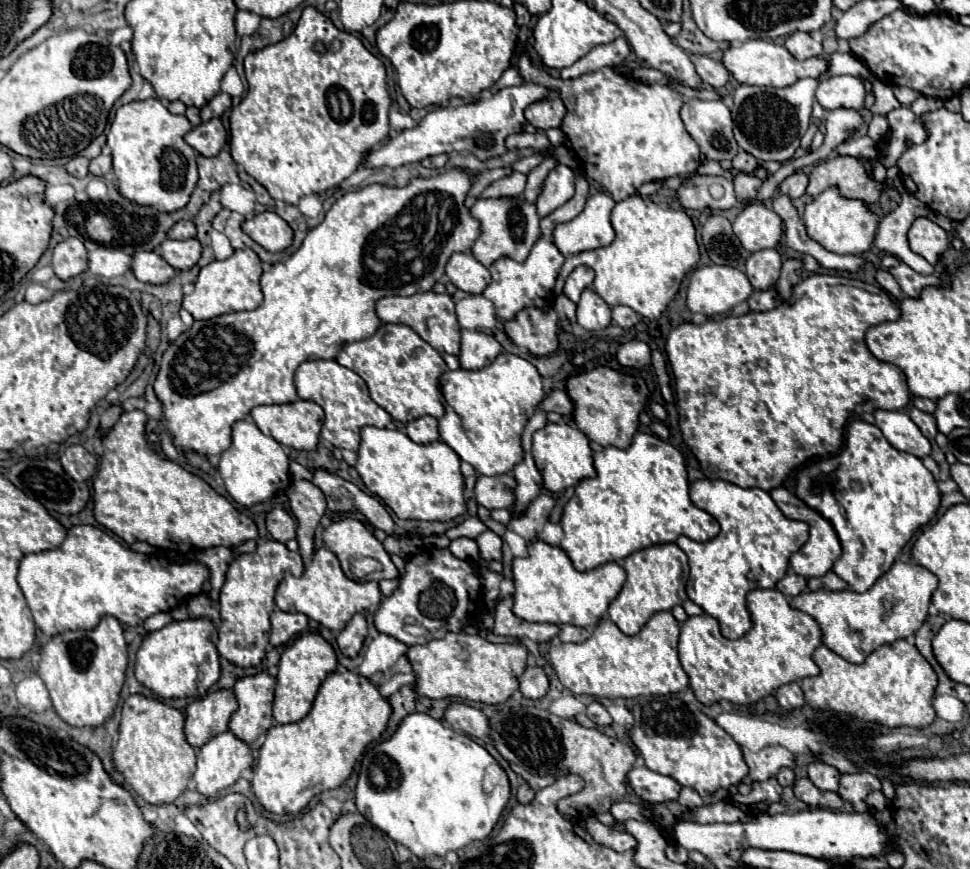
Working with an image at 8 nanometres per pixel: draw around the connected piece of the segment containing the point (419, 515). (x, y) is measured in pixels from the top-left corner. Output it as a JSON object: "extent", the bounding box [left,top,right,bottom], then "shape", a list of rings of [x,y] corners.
{"extent":[354,427,466,521],"shape":[[[364,427],[354,469],[372,495],[378,495],[400,519],[450,521],[466,513],[464,477],[458,455],[442,441],[418,445],[398,429]]]}

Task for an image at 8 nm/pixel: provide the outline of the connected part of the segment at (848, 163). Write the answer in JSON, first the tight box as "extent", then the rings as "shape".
{"extent":[806,157,882,205],"shape":[[[830,157],[812,169],[806,193],[816,197],[828,187],[836,187],[846,199],[860,199],[868,205],[882,195],[882,187],[866,175],[864,165],[856,157]]]}

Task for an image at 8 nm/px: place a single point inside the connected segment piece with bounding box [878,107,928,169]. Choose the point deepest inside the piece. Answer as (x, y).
(906, 128)

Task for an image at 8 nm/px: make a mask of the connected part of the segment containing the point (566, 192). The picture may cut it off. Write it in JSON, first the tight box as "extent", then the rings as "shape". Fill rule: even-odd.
{"extent":[536,165,574,217],"shape":[[[566,165],[552,169],[542,185],[542,191],[536,199],[538,217],[546,217],[558,207],[562,207],[574,195],[574,173]]]}

